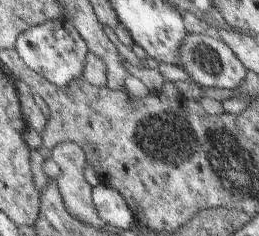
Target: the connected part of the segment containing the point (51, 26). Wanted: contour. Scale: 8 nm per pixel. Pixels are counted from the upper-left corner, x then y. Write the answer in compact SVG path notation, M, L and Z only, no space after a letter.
M56 18L54 22L34 26L33 29L27 30L18 40L17 49L28 66L45 76L50 82L66 88L74 80L84 77L92 46L86 42L83 34L74 24Z

